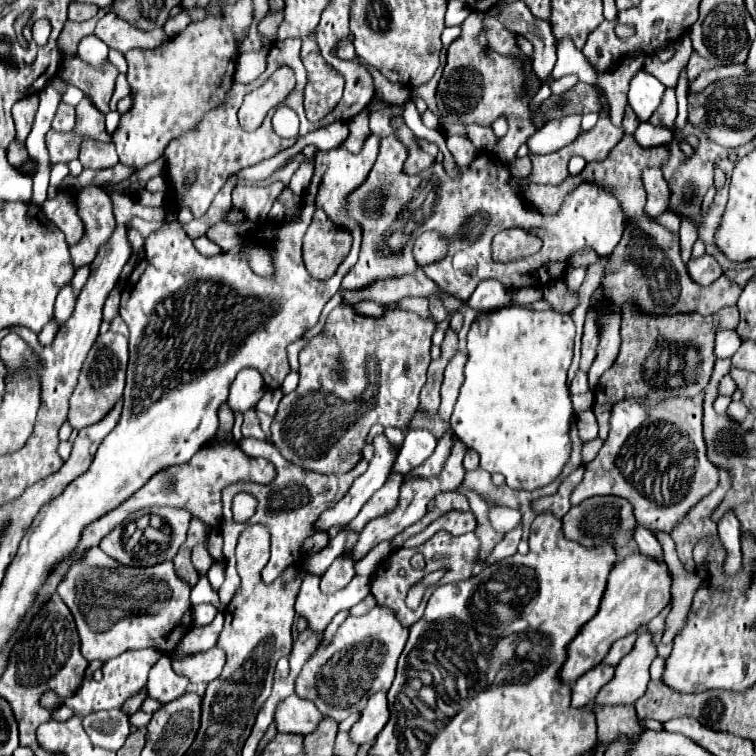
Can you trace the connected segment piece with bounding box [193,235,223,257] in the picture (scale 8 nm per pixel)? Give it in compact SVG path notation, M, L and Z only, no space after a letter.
M207 235L195 239L193 243L195 243L197 251L199 251L201 255L205 255L205 257L211 257L211 255L219 255L219 253L223 253L223 249L219 249L219 245L215 245L215 241L209 241L209 239L207 239Z

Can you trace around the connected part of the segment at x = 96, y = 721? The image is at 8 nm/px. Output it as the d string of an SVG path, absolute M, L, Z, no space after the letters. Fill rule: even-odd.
M121 709L91 713L85 717L83 725L91 737L91 743L107 751L119 751L119 747L123 747L125 739L131 733L129 715Z

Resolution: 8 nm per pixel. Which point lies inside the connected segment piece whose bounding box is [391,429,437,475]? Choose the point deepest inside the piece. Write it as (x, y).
(419, 444)

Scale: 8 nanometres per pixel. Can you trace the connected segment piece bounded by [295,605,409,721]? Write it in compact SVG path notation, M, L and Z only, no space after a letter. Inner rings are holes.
M375 605L361 617L347 617L327 647L319 647L295 681L295 693L309 699L317 709L335 721L359 713L375 691L387 691L395 677L397 659L407 643L409 629L383 605Z

